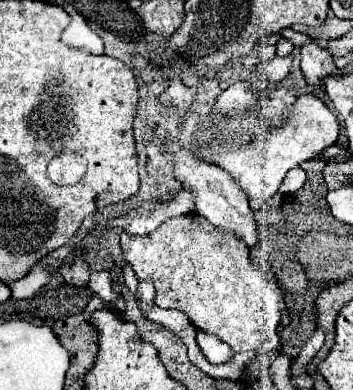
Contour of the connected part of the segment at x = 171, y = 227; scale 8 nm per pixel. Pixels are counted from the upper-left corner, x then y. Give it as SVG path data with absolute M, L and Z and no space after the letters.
M188 213L164 221L156 231L146 235L122 233L120 249L124 253L124 259L132 265L138 281L146 279L154 283L154 301L158 307L184 311L194 327L202 329L208 335L220 337L232 347L234 353L258 347L258 343L262 343L262 327L272 327L272 311L278 311L278 297L282 297L282 291L278 289L278 285L268 283L266 277L250 263L248 247L244 245L244 241L240 241L232 233L214 229L208 219L196 213Z

